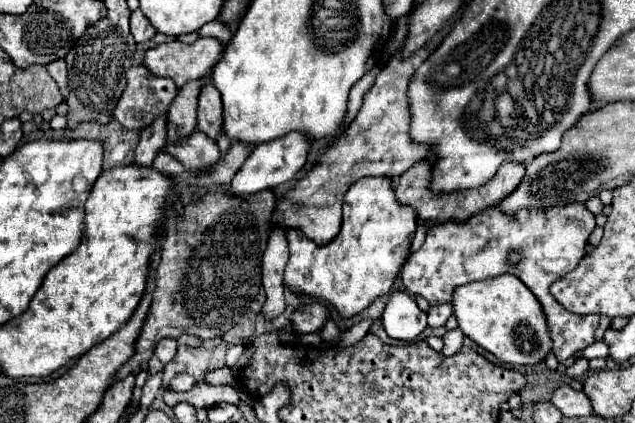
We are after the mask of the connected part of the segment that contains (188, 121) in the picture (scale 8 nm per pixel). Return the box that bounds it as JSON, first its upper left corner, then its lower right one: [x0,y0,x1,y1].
[166,81,204,143]

